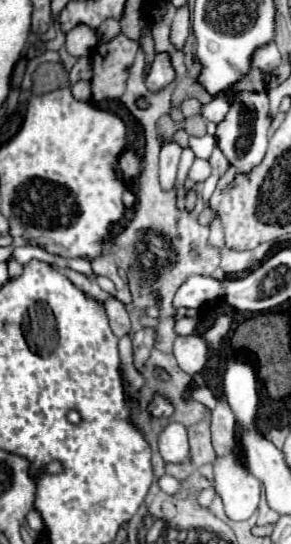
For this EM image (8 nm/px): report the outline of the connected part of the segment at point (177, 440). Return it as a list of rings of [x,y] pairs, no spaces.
[[[171,422],[159,434],[159,452],[165,462],[171,464],[187,464],[189,456],[189,436],[187,428],[179,422]]]

